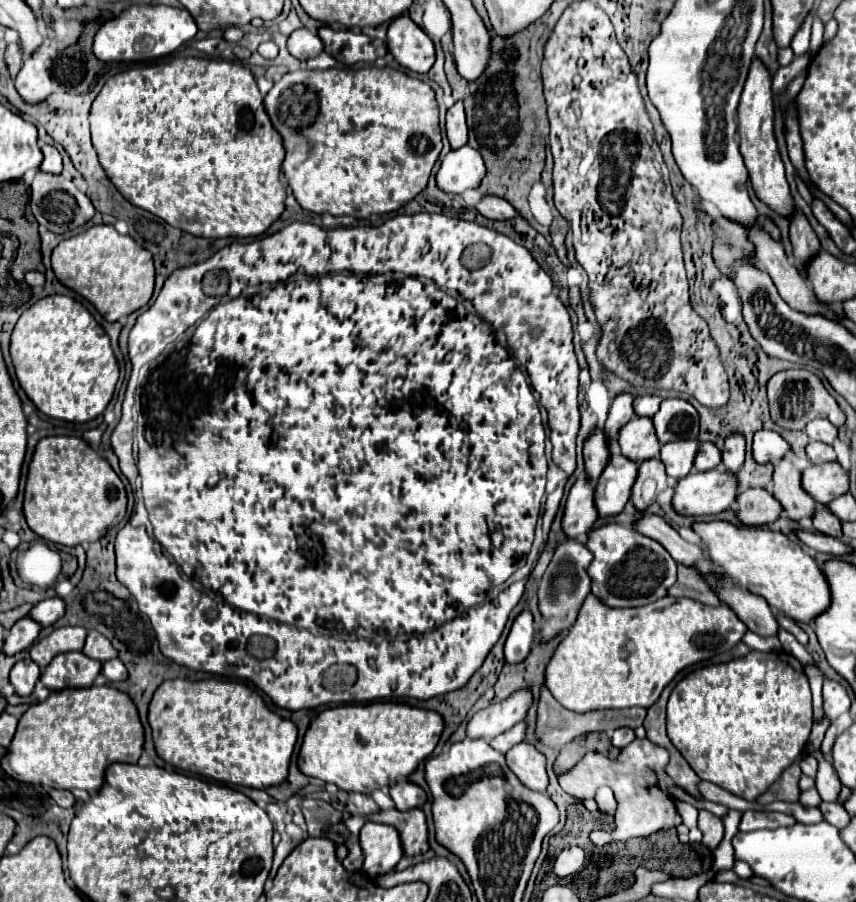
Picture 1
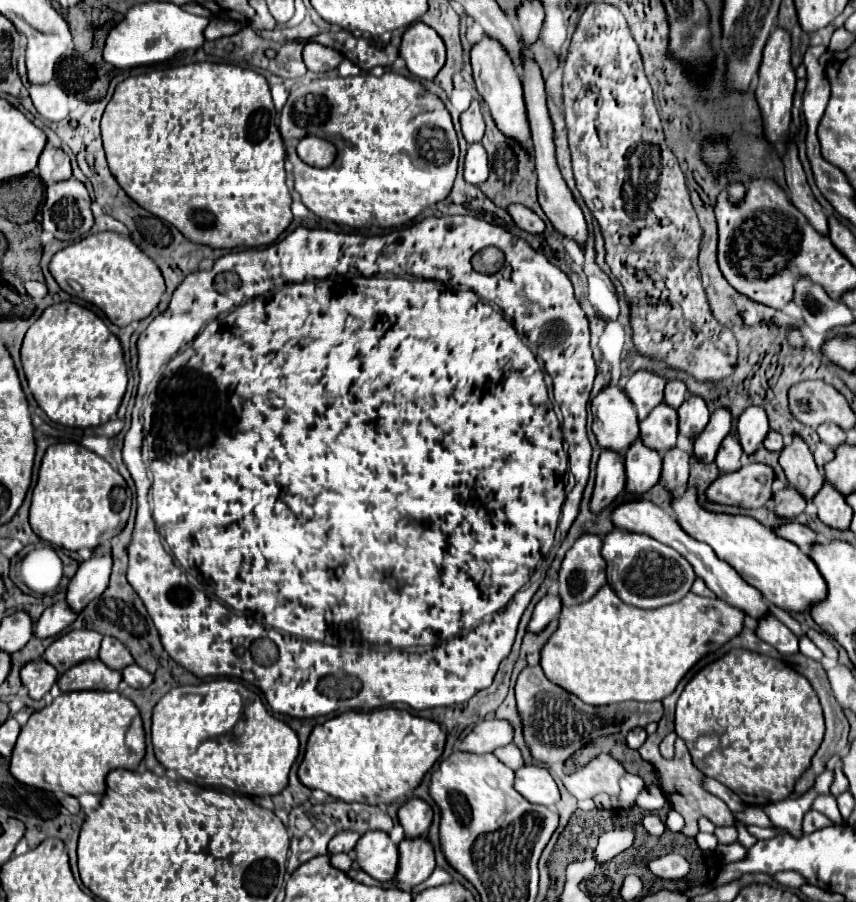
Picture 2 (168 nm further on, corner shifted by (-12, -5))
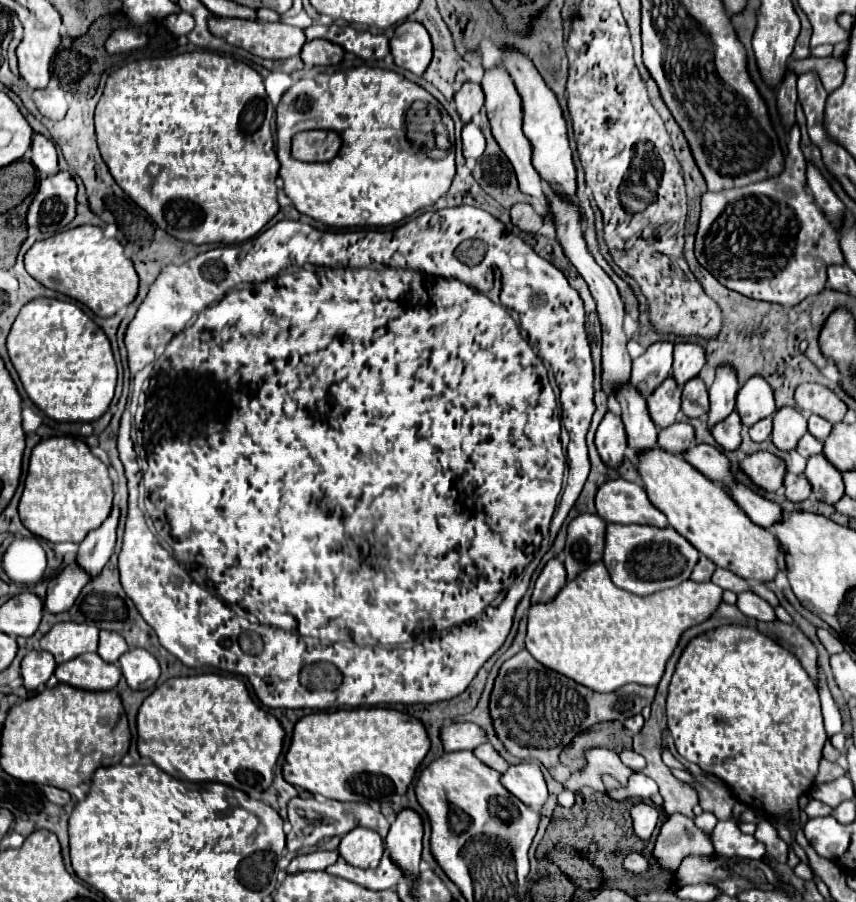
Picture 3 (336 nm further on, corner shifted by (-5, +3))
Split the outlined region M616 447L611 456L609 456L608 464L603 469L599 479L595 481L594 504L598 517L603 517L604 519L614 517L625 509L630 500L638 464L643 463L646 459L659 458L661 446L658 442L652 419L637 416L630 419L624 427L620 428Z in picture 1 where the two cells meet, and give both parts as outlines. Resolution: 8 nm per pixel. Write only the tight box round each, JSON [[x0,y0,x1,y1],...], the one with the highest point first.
[[617,416,660,463],[594,448,638,517]]

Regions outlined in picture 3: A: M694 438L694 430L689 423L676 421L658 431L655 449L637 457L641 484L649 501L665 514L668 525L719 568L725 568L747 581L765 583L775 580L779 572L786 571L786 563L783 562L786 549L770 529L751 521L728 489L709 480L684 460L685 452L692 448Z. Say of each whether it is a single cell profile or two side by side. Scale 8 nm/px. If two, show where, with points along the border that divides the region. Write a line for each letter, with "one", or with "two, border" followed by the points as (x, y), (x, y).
A: two, border (656, 447), (658, 446), (662, 450), (670, 451), (683, 457)

